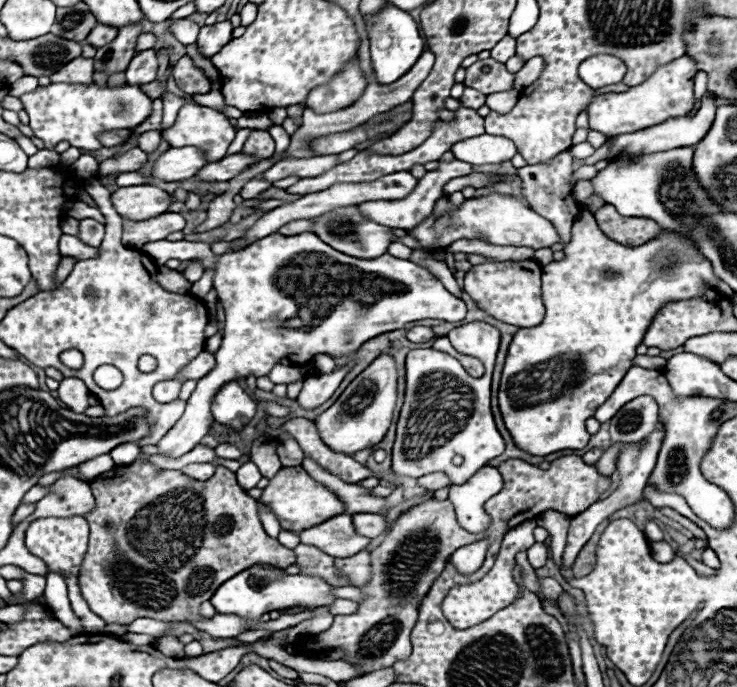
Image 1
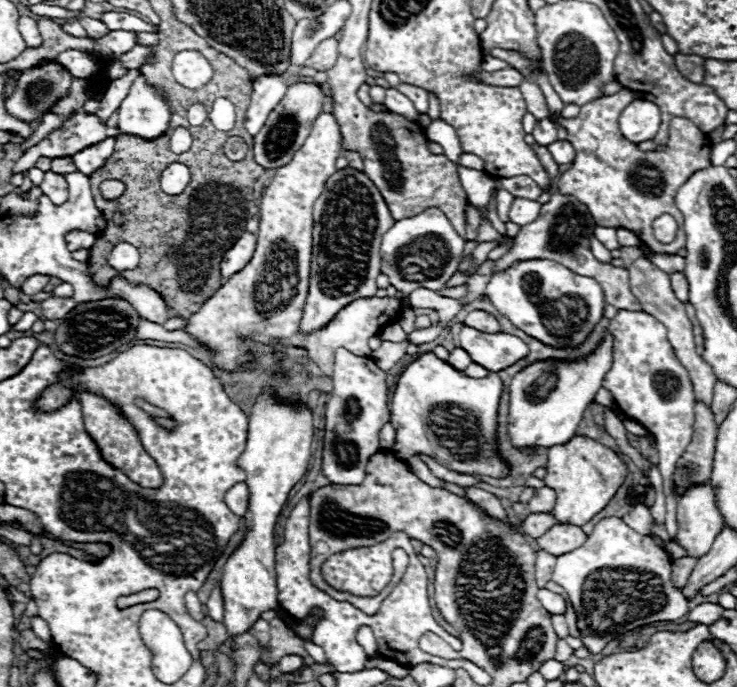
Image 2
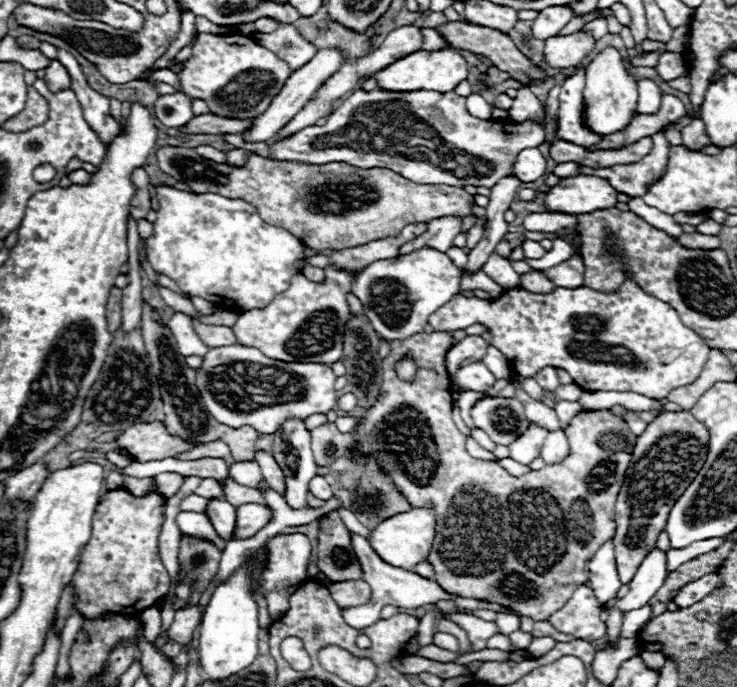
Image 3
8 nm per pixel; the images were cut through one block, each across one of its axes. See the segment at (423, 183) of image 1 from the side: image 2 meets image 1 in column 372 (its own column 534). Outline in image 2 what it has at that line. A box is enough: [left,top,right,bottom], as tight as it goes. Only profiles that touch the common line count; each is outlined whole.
[510,198,540,224]

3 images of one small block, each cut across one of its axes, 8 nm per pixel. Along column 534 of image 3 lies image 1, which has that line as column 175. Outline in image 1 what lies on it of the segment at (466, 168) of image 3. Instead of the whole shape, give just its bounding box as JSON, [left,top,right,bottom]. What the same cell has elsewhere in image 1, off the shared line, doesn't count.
[162,104,236,162]

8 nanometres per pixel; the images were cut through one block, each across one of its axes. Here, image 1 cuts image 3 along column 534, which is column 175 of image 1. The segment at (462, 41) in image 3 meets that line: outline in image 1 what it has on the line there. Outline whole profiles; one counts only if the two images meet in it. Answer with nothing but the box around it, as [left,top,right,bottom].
[172,56,210,96]

